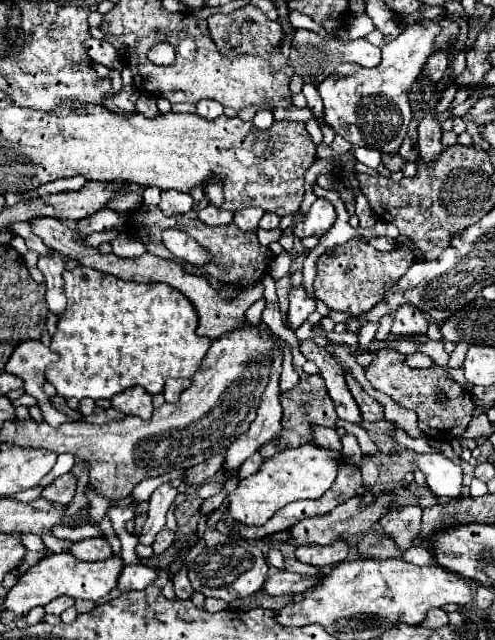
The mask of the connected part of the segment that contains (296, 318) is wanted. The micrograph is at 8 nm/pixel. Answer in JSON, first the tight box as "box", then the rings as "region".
{"box":[287,285,315,331],"region":[[[303,285],[301,287],[291,287],[289,289],[289,311],[287,311],[287,327],[291,331],[297,331],[307,317],[315,311],[315,301],[305,293]]]}

